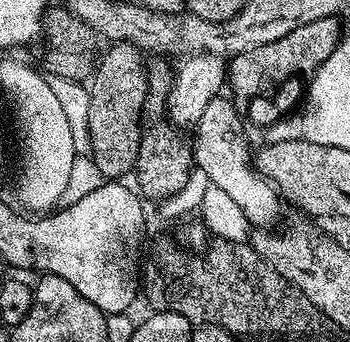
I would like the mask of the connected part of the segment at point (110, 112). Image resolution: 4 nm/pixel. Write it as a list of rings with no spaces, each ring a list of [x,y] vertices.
[[[113,42],[108,46],[110,48],[106,52],[104,49],[103,55],[98,59],[96,69],[91,77],[91,83],[87,88],[90,96],[87,124],[90,132],[90,153],[95,166],[99,166],[99,170],[105,176],[106,181],[117,182],[125,178],[128,172],[130,175],[137,167],[139,146],[143,135],[141,118],[143,119],[146,115],[145,103],[148,98],[149,69],[147,61],[145,62],[146,57],[141,49],[136,48],[134,44]]]

